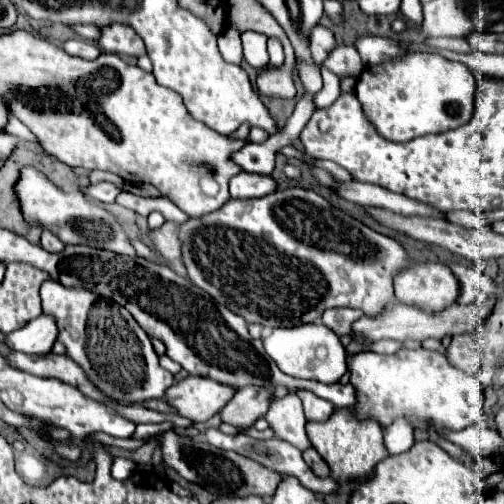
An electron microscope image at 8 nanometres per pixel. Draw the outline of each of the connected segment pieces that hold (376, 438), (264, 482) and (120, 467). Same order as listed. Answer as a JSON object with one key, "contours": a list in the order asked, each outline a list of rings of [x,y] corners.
{"contours":[[[[347,408],[335,410],[327,422],[307,422],[307,436],[311,446],[329,464],[331,478],[337,484],[367,478],[375,470],[375,466],[389,456],[383,442],[381,426],[373,420],[357,420],[349,414]]],[[[173,430],[163,432],[157,436],[163,448],[163,460],[167,466],[175,468],[185,480],[195,482],[199,486],[203,486],[207,492],[217,494],[217,496],[261,496],[265,500],[269,500],[275,492],[275,488],[281,482],[281,474],[275,470],[269,470],[265,466],[261,466],[259,462],[245,458],[237,452],[227,452],[227,450],[219,450],[211,444],[193,440],[189,436],[179,436]]],[[[115,458],[111,466],[111,474],[115,476],[115,480],[129,480],[129,474],[133,474],[133,470],[135,470],[135,462],[129,458]]]]}

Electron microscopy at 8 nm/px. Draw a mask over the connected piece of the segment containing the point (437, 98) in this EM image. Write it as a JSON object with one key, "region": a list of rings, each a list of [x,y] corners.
{"region":[[[413,52],[405,60],[365,68],[355,90],[367,120],[391,142],[455,130],[473,118],[475,74],[467,64],[447,60],[437,52]]]}

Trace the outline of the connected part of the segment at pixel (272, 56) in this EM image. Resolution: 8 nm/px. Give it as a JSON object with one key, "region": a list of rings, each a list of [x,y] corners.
{"region":[[[277,38],[267,40],[267,50],[269,50],[269,64],[271,66],[281,66],[283,64],[283,46]]]}

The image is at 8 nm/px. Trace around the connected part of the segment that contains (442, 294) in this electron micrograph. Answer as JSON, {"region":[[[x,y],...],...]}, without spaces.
{"region":[[[421,262],[395,276],[395,296],[403,304],[417,304],[429,312],[439,312],[459,298],[459,280],[445,264]]]}

